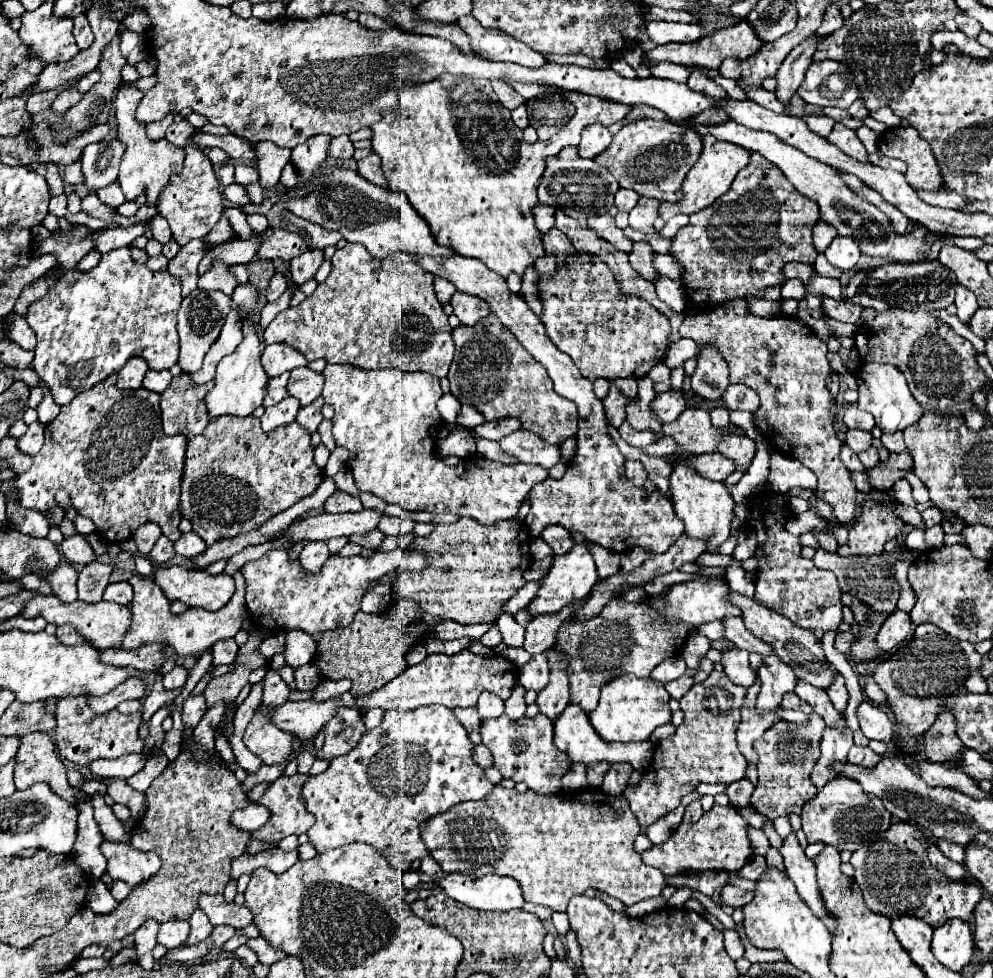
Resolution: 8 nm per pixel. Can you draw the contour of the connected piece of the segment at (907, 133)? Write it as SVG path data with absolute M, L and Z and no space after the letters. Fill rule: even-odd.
M912 126L890 128L878 138L878 150L884 156L904 160L908 164L906 180L916 190L926 192L946 192L938 160L926 140Z

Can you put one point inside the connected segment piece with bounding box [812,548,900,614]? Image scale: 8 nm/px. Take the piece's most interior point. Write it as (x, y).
(871, 580)

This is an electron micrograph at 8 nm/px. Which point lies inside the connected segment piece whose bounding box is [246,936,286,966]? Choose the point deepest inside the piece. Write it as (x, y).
(266, 954)

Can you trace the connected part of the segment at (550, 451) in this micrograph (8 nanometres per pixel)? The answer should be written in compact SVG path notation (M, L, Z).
M516 430L499 442L502 452L516 458L516 462L538 464L549 470L561 460L559 445L542 442L534 432Z

